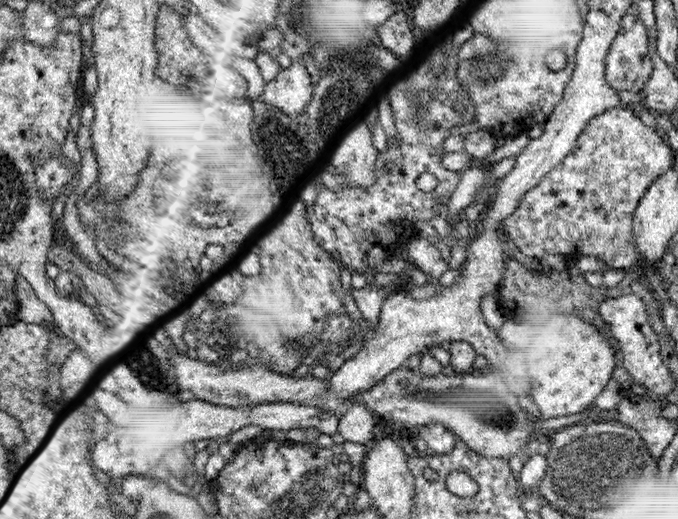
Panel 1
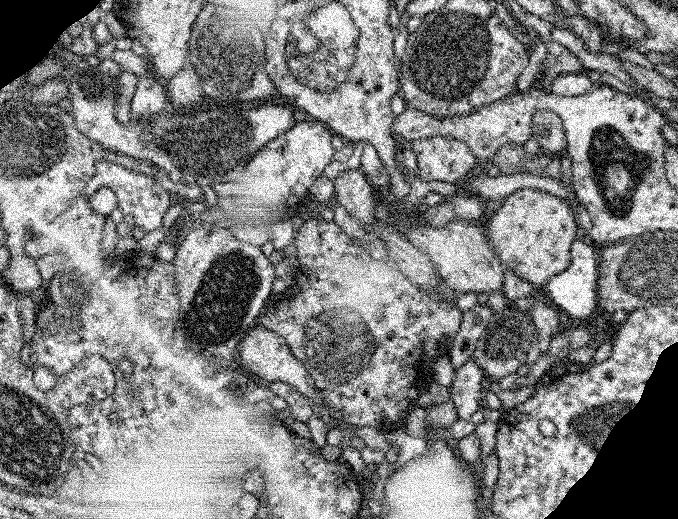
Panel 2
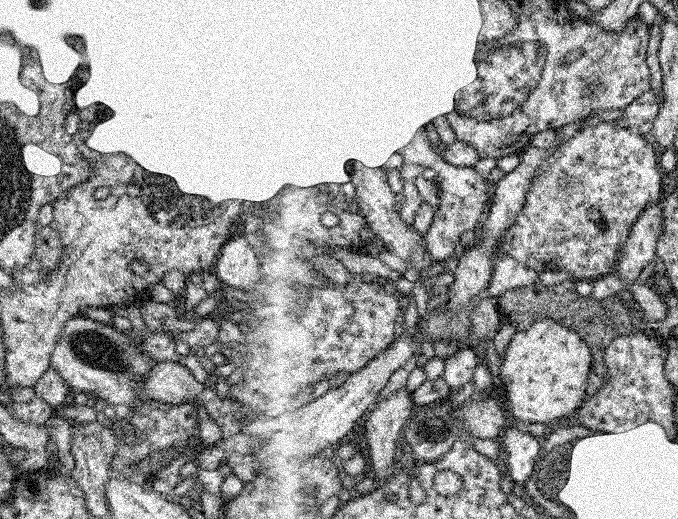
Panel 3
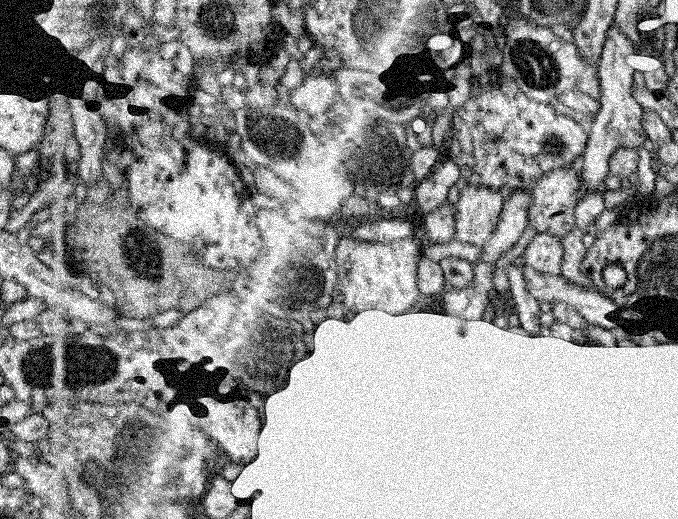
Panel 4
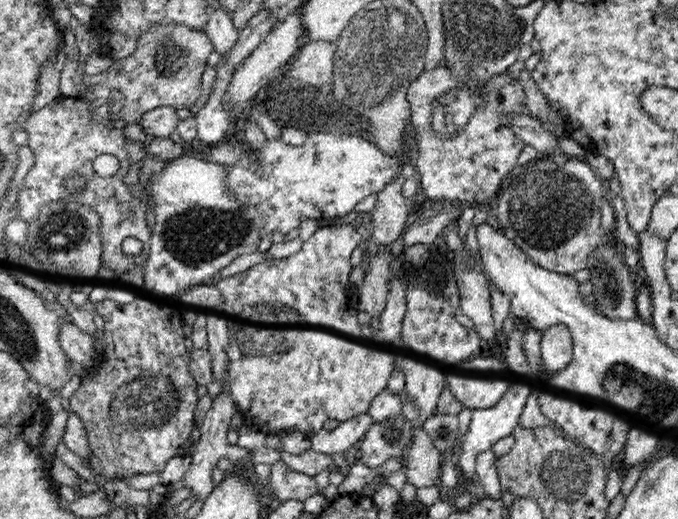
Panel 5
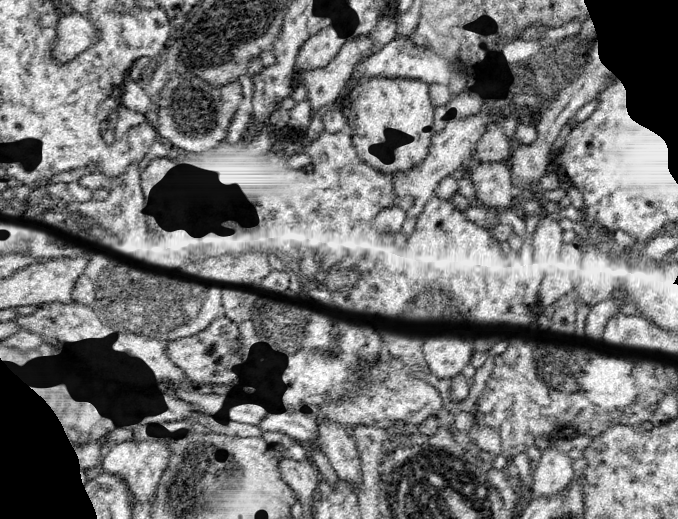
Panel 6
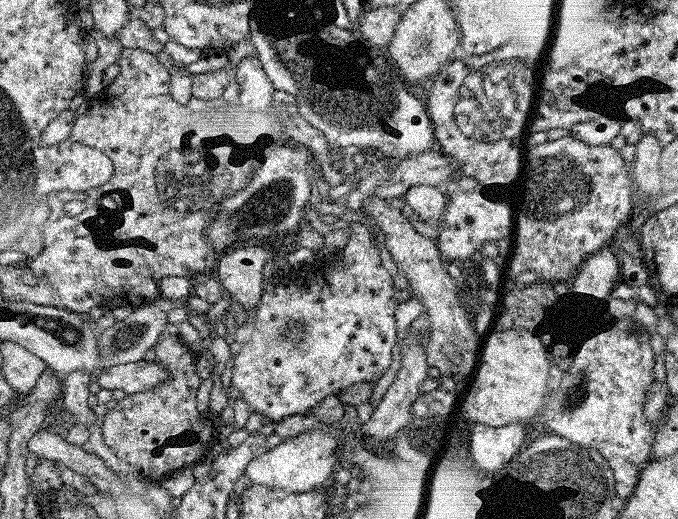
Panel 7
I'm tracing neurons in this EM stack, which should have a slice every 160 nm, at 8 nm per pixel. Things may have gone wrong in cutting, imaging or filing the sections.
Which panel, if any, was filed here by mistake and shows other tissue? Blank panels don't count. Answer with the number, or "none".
4

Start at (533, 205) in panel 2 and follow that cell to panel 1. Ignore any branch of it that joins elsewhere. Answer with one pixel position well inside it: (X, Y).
(570, 362)

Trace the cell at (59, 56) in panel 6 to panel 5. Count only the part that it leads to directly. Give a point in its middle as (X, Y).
(673, 109)

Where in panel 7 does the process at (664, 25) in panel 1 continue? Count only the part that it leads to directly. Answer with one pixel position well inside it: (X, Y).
(647, 169)

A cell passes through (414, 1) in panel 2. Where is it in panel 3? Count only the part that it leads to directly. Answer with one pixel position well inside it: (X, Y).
(645, 111)

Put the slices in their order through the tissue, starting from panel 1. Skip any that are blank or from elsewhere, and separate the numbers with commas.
1, 3, 7, 2, 5, 6

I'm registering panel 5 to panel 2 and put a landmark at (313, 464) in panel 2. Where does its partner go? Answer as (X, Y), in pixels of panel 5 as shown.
(184, 389)

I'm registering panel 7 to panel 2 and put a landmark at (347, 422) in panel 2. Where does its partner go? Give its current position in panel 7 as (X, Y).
(242, 393)

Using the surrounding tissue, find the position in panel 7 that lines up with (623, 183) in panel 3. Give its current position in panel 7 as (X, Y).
(609, 187)

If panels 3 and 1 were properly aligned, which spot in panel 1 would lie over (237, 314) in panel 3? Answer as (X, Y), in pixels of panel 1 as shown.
(228, 288)

